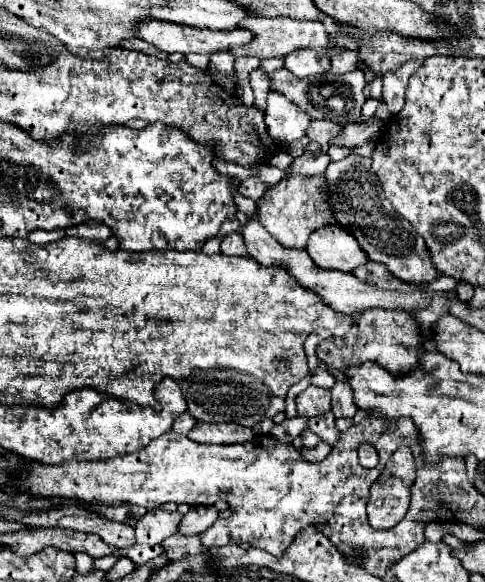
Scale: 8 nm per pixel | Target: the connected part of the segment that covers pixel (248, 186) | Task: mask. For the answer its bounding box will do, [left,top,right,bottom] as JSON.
[240,176,266,202]

